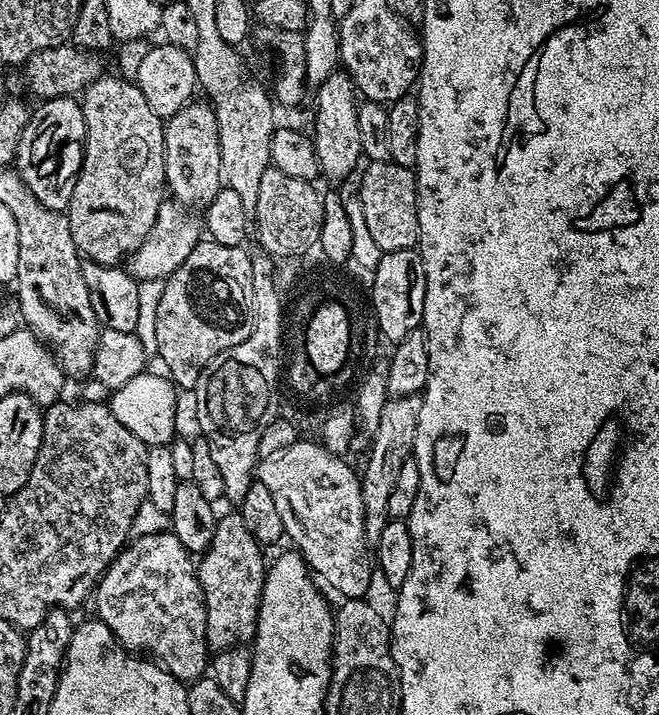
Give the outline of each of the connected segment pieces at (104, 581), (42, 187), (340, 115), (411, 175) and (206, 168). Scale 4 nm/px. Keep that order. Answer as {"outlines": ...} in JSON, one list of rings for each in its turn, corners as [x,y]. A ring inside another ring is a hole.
{"outlines":[[[[171,530],[129,539],[96,585],[95,615],[130,652],[143,654],[182,681],[200,679],[210,668],[210,649],[198,564]]],[[[72,96],[54,97],[36,104],[31,109],[26,130],[18,142],[14,161],[17,172],[38,202],[55,212],[64,212],[74,194],[78,174],[84,161],[86,122],[79,99]]],[[[335,70],[328,80],[322,82],[316,94],[316,132],[314,143],[316,157],[320,163],[320,176],[328,180],[344,180],[352,171],[357,171],[356,163],[362,160],[360,150],[360,110],[358,89],[351,75],[344,70]]],[[[374,160],[367,165],[369,168],[364,173],[361,171],[360,189],[358,195],[362,202],[362,214],[366,217],[366,226],[374,237],[374,242],[380,247],[381,253],[394,250],[416,248],[420,243],[420,227],[418,226],[418,190],[416,189],[416,173],[412,168],[407,168],[396,163],[395,160]]],[[[189,102],[182,110],[167,117],[164,126],[164,179],[169,193],[181,200],[181,205],[203,205],[222,187],[220,170],[220,127],[211,103]]]]}

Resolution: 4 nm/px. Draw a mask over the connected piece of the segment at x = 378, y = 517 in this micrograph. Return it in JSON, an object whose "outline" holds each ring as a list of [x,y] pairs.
{"outline":[[[419,395],[398,396],[389,398],[385,408],[378,418],[378,426],[371,433],[372,449],[368,452],[368,465],[362,469],[360,476],[362,502],[365,504],[365,534],[369,539],[375,540],[382,534],[390,519],[390,494],[398,483],[398,473],[402,470],[402,462],[412,456],[412,447],[418,434],[418,420],[422,407]]]}

